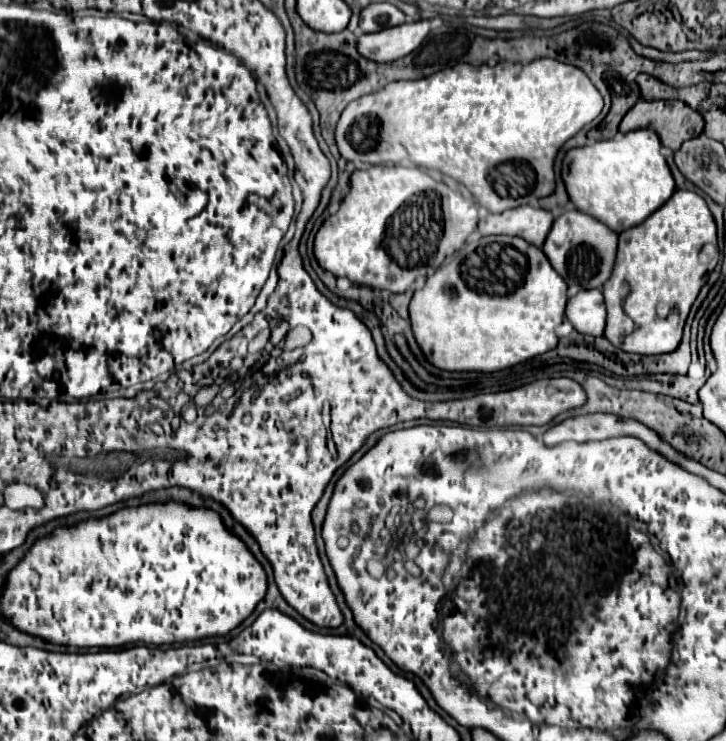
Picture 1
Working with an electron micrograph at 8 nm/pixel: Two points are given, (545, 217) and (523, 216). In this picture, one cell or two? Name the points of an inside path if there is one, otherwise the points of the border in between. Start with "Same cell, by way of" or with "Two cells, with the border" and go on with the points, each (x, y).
Same cell, by way of (534, 215)

